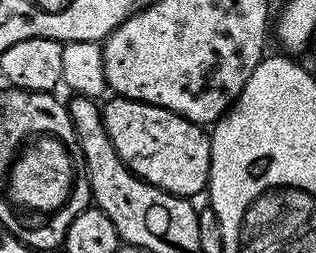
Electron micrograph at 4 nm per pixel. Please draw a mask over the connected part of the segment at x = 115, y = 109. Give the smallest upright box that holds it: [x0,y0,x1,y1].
[102,97,212,197]

